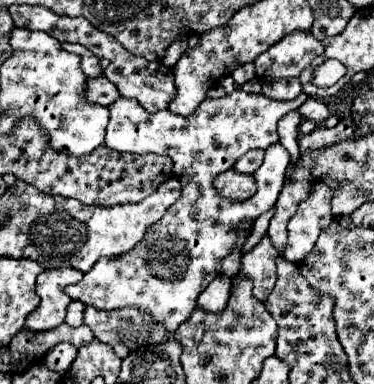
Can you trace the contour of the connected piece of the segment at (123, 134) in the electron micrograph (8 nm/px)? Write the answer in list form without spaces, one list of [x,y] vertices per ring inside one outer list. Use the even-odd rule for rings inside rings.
[[[238,88],[238,90],[234,90],[232,94],[226,94],[224,98],[216,98],[216,100],[206,98],[206,100],[196,108],[196,112],[194,112],[192,116],[180,116],[180,114],[174,114],[174,112],[170,112],[170,110],[160,110],[160,112],[150,114],[150,112],[146,112],[146,110],[138,104],[138,100],[134,100],[134,98],[122,98],[122,96],[120,96],[114,104],[110,104],[110,106],[108,106],[108,110],[110,110],[110,122],[108,122],[108,128],[106,128],[106,142],[104,142],[104,144],[106,144],[108,148],[116,150],[116,152],[164,154],[164,156],[170,156],[170,158],[172,158],[172,172],[174,172],[174,178],[178,178],[178,182],[182,184],[182,196],[172,204],[170,210],[166,210],[166,214],[162,216],[162,220],[158,220],[156,224],[152,224],[152,226],[148,228],[146,236],[142,238],[142,242],[140,242],[138,246],[134,246],[130,252],[126,252],[126,254],[122,254],[122,256],[116,256],[116,258],[100,258],[98,264],[94,264],[94,268],[92,268],[90,272],[86,272],[84,278],[82,278],[78,284],[66,286],[66,294],[68,294],[72,300],[80,300],[80,302],[84,302],[86,306],[94,306],[94,308],[98,308],[98,310],[114,310],[114,308],[128,308],[128,306],[142,308],[142,312],[150,312],[160,324],[166,324],[166,328],[170,328],[170,332],[174,332],[174,330],[176,330],[182,322],[186,322],[188,316],[194,312],[196,300],[198,300],[200,292],[220,274],[220,266],[222,266],[220,262],[222,262],[222,258],[224,258],[226,254],[232,252],[232,248],[234,248],[234,244],[236,244],[236,236],[238,236],[236,232],[238,232],[240,222],[242,222],[244,218],[258,218],[258,214],[270,210],[270,208],[276,204],[278,194],[280,194],[280,190],[282,190],[282,186],[284,186],[284,172],[286,172],[286,168],[288,168],[288,164],[290,164],[290,156],[288,156],[286,148],[284,148],[282,144],[276,144],[276,142],[278,142],[278,132],[276,132],[278,120],[280,120],[282,116],[286,116],[288,112],[296,110],[306,98],[308,98],[308,94],[302,92],[296,100],[274,100],[274,98],[266,98],[266,96],[262,96],[262,94],[258,94],[258,96],[246,94],[244,90]],[[254,148],[260,148],[260,150],[266,150],[266,148],[268,148],[268,150],[266,150],[266,156],[264,156],[264,164],[262,164],[262,166],[258,168],[258,172],[256,172],[256,178],[258,178],[258,192],[256,192],[250,200],[246,200],[246,202],[242,202],[242,200],[230,200],[230,198],[220,196],[220,194],[214,190],[214,186],[212,186],[212,182],[214,182],[214,178],[216,178],[216,160],[222,160],[222,172],[224,172],[224,170],[232,168],[232,166],[236,164],[236,160],[238,160],[242,154],[246,154],[248,150],[254,150]]]

